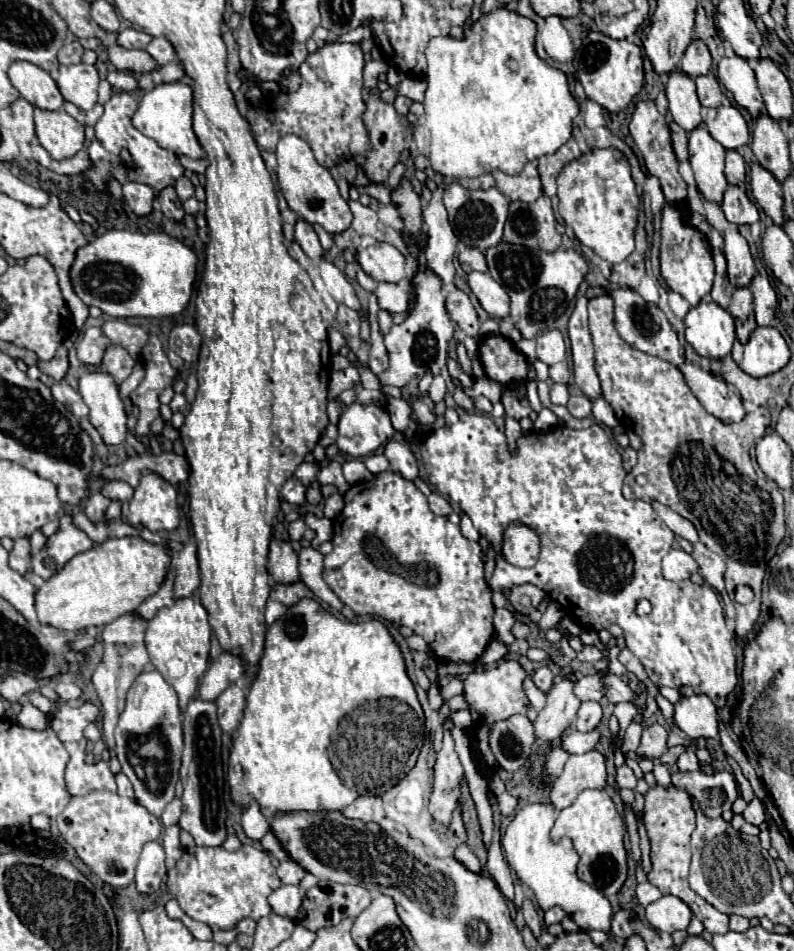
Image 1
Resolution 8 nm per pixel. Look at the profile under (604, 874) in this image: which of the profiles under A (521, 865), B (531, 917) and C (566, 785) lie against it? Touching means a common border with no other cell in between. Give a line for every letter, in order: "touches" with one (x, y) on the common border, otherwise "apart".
A: touches (578, 858)
B: apart
C: touches (579, 794)

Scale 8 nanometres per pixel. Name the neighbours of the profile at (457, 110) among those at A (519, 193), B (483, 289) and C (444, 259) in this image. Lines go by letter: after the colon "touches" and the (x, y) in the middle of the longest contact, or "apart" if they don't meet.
A: touches (514, 173)
B: apart
C: touches (438, 172)

